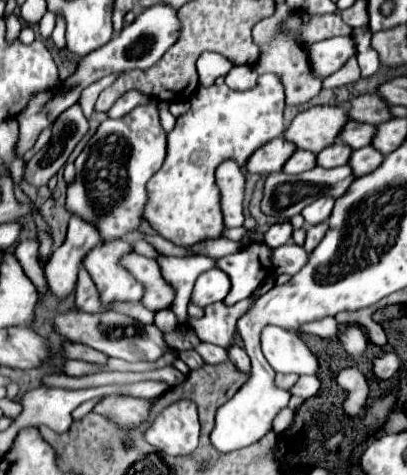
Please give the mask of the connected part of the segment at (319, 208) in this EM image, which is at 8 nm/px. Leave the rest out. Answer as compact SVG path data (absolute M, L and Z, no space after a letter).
M318 198L318 202L314 202L314 204L306 206L306 210L302 210L302 218L306 220L308 226L320 224L332 214L332 206L334 206L332 198Z

